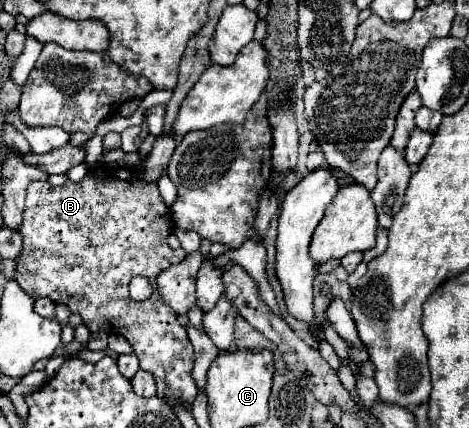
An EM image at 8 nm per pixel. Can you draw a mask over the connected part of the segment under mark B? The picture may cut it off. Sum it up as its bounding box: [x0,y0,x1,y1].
[16,167,196,407]

